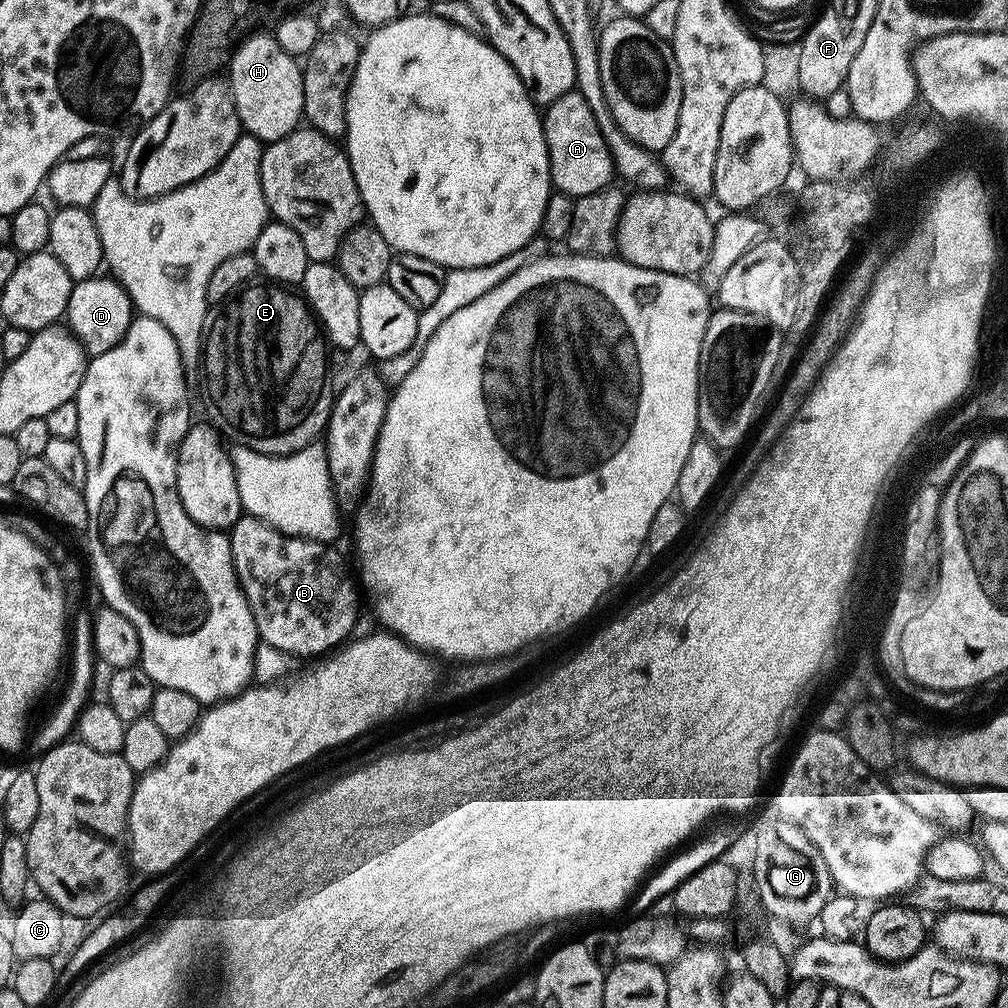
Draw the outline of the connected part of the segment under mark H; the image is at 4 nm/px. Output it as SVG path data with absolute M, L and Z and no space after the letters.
M253 34L243 41L227 65L226 79L232 86L234 106L247 135L271 142L296 131L304 114L304 74L297 57L282 50L275 35Z

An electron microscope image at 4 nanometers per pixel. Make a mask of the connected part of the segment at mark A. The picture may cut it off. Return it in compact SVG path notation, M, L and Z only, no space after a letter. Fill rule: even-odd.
M577 90L567 92L553 104L547 105L542 112L542 123L544 125L544 141L548 147L548 164L552 167L552 182L561 193L575 198L600 192L613 183L613 158L603 134L600 133L598 122L595 121L595 116L582 93Z

